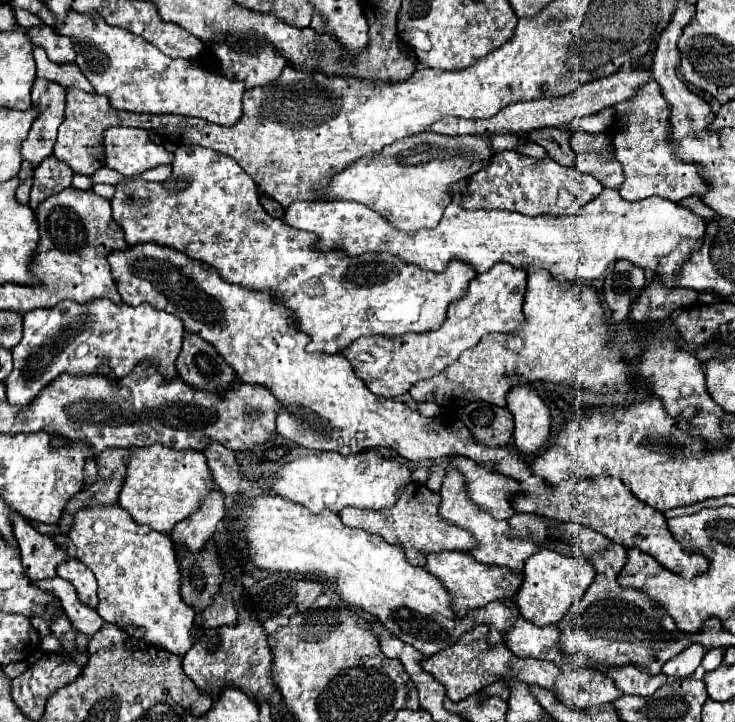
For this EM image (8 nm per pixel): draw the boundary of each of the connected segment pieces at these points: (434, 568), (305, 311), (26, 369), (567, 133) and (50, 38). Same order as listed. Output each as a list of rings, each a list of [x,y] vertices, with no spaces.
[[[439,552],[439,554],[429,554],[427,556],[427,564],[425,568],[439,580],[443,580],[443,586],[449,590],[451,598],[453,598],[453,612],[457,618],[467,616],[469,612],[487,606],[493,600],[501,600],[501,598],[515,598],[521,582],[523,582],[523,574],[513,574],[511,570],[503,568],[503,566],[487,566],[481,562],[475,562],[467,552]]]
[[[179,146],[175,150],[173,176],[191,178],[189,186],[181,192],[169,192],[159,182],[127,180],[117,186],[115,198],[111,200],[113,218],[125,232],[129,246],[155,242],[171,246],[189,258],[207,262],[219,270],[219,274],[233,284],[251,290],[273,290],[277,298],[289,306],[301,324],[301,330],[311,336],[309,352],[337,354],[347,348],[359,336],[401,336],[407,332],[429,332],[443,324],[447,306],[467,294],[469,282],[477,276],[475,268],[467,262],[451,260],[443,272],[427,272],[419,266],[403,262],[399,256],[389,252],[349,256],[343,250],[321,252],[315,248],[318,236],[312,232],[295,230],[283,220],[269,216],[257,194],[257,186],[249,174],[235,164],[235,160],[199,146]]]
[[[99,298],[93,302],[85,302],[85,304],[67,300],[67,302],[59,302],[53,308],[31,310],[25,314],[25,320],[23,320],[23,338],[13,348],[13,372],[5,380],[7,400],[13,406],[23,408],[29,402],[33,402],[35,396],[63,372],[67,372],[67,374],[97,374],[97,370],[101,366],[107,366],[115,378],[123,378],[139,364],[139,360],[155,360],[159,370],[167,378],[173,378],[173,376],[177,376],[175,358],[179,356],[183,334],[185,334],[183,322],[175,314],[157,310],[157,308],[149,306],[147,302],[139,304],[139,306],[129,306],[129,304],[115,304],[107,298]]]
[[[541,128],[537,132],[531,132],[529,136],[523,136],[531,142],[537,142],[547,150],[547,154],[565,166],[575,166],[575,150],[571,148],[573,130],[567,128]]]
[[[45,24],[41,25],[41,30],[27,30],[27,34],[33,38],[35,45],[45,49],[49,60],[53,60],[55,64],[71,64],[75,60],[73,42],[67,36],[51,33]]]

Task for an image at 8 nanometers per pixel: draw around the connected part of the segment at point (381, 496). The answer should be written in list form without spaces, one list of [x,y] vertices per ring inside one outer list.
[[[373,450],[351,456],[341,456],[337,452],[319,452],[317,456],[301,456],[281,466],[271,482],[275,494],[307,506],[315,514],[323,510],[341,512],[347,506],[383,510],[391,508],[399,500],[401,490],[411,482],[411,470],[405,464],[387,460]]]

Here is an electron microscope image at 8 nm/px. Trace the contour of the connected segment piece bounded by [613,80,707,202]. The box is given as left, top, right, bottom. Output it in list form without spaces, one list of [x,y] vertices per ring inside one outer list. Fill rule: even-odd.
[[[651,80],[635,98],[617,106],[613,146],[619,162],[625,170],[625,182],[619,190],[623,200],[635,202],[649,196],[669,198],[671,202],[681,202],[689,196],[707,194],[707,180],[701,176],[695,164],[683,162],[675,154],[675,144],[669,140],[671,132],[671,108],[667,106],[661,88]]]

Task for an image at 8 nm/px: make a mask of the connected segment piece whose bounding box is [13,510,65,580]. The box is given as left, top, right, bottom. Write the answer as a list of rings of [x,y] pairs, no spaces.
[[[13,510],[13,534],[19,542],[25,574],[31,580],[55,578],[55,568],[65,560],[65,552],[49,536],[29,526],[17,510]]]

